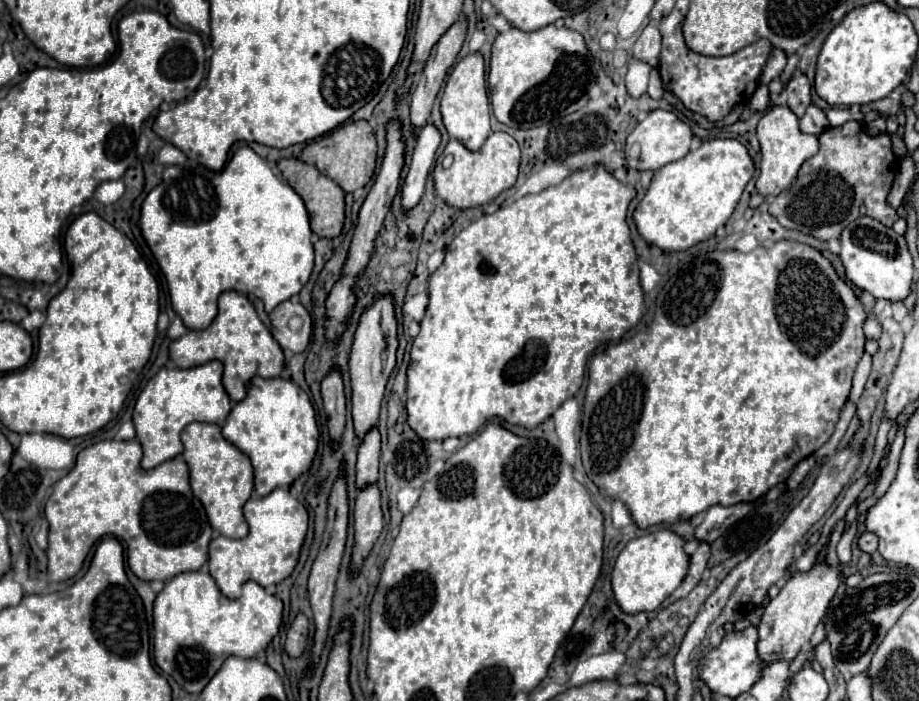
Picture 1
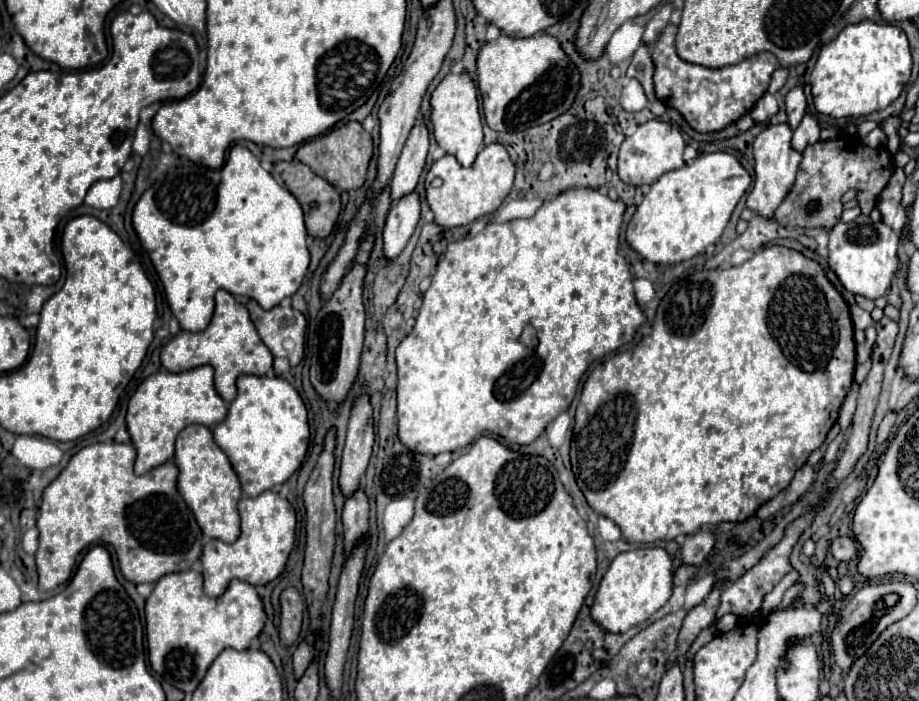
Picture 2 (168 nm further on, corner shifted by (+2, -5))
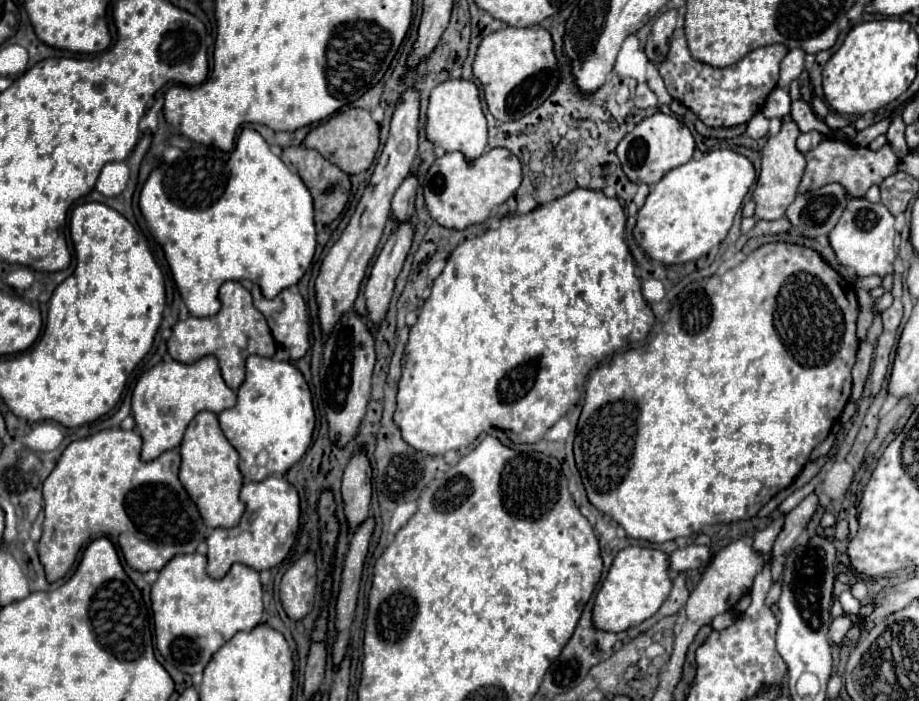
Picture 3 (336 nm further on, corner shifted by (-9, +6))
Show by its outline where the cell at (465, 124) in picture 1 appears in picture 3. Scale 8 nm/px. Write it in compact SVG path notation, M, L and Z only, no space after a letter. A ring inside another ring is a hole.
M451 77L431 91L429 109L427 109L427 135L435 145L445 147L447 151L461 151L469 161L477 159L485 151L487 119L475 83L459 77Z

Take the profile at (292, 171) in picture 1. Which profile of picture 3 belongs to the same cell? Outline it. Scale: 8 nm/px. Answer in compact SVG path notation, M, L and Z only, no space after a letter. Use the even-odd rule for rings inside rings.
M287 147L283 151L283 159L289 159L289 163L293 163L295 171L299 173L299 177L303 177L303 183L307 185L307 189L311 189L313 201L315 201L315 221L317 223L333 223L345 209L347 199L351 195L351 181L349 175L343 173L337 165L331 165L325 157L321 157L319 151L307 149L307 147Z

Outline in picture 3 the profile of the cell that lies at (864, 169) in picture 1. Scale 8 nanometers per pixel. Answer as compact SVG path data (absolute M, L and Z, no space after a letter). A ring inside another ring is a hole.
M823 139L815 149L805 153L805 159L807 169L799 183L799 193L813 191L829 183L839 183L851 197L865 197L869 187L881 185L881 181L893 175L899 167L899 157L891 151L889 145L883 145L879 151L871 151L869 147L859 147L841 139Z

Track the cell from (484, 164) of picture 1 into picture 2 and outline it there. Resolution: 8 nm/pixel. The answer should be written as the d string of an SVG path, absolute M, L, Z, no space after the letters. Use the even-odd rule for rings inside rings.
M502 144L486 146L470 168L460 166L454 156L446 154L432 164L432 168L426 176L426 184L424 184L426 202L428 202L430 210L434 212L434 222L440 224L442 228L466 226L466 224L474 222L476 218L498 210L502 200L510 194L512 182L514 182L514 164ZM434 178L442 178L442 186L432 188L430 182Z

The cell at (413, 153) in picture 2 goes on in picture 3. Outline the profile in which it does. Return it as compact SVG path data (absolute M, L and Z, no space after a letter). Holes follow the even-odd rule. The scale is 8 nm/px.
M409 173L407 179L399 185L399 189L395 191L395 197L393 197L393 217L395 221L407 221L413 211L415 211L415 195L417 195L417 187L419 187L419 179L417 179L417 173Z

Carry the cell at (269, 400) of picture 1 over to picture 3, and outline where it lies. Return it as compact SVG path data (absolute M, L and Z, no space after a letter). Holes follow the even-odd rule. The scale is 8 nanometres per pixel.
M251 355L247 359L247 377L237 391L237 405L219 413L219 423L229 439L229 443L239 453L239 469L245 481L263 481L269 475L285 475L309 449L315 429L315 411L311 401L311 391L297 367L287 361L275 361L259 355Z

